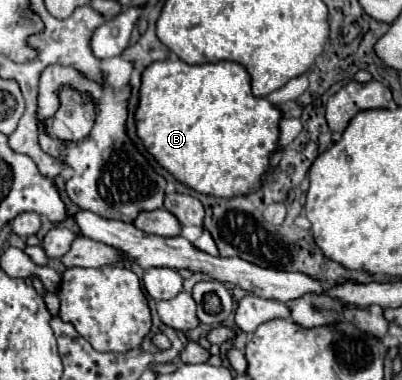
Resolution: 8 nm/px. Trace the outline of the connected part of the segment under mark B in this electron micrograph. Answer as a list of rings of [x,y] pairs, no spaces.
[[[155,61],[141,75],[139,105],[135,111],[137,137],[155,161],[177,181],[197,193],[215,197],[237,197],[259,189],[269,157],[277,149],[281,111],[263,97],[251,93],[251,77],[243,65],[233,61],[187,65],[183,61]]]

